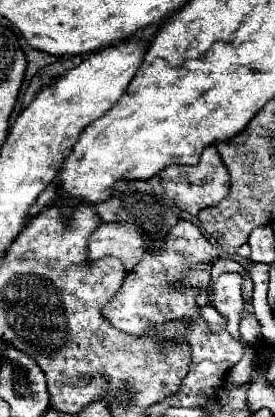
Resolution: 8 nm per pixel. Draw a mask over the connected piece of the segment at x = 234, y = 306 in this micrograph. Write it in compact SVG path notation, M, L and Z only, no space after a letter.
M239 274L219 276L217 282L211 280L213 286L213 308L227 318L227 328L235 340L241 338L239 322L243 316L243 298L241 298L241 282Z

